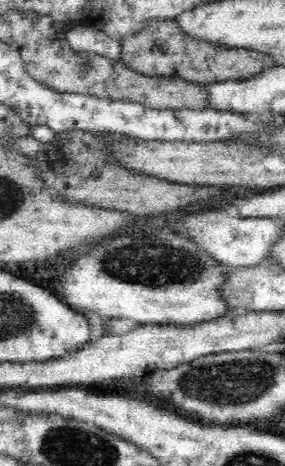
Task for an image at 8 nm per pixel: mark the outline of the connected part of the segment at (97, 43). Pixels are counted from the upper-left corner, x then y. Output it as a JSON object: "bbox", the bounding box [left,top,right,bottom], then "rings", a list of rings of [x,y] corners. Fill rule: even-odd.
{"bbox":[66,28,122,61],"rings":[[[73,28],[66,32],[66,38],[73,52],[102,56],[115,61],[122,59],[121,43],[107,38],[94,28]]]}

